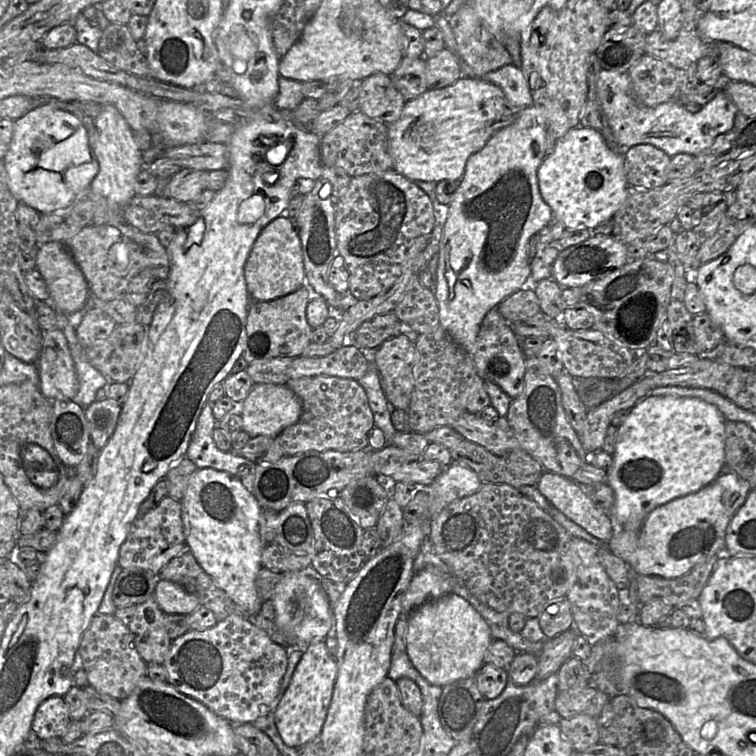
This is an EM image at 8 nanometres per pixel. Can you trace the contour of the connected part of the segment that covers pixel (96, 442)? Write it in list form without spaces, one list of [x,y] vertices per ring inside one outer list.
[[[112,399],[95,400],[86,407],[85,418],[89,426],[90,442],[100,451],[112,436],[121,405]]]

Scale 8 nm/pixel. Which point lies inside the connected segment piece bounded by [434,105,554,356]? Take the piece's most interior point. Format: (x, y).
(497, 208)

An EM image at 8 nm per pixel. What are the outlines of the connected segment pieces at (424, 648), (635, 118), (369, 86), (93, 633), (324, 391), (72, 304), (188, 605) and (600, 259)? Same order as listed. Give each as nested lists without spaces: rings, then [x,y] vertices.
[[[449,593],[432,599],[408,616],[406,652],[421,675],[444,687],[456,680],[476,675],[484,665],[484,655],[493,640],[481,614],[463,597]]]
[[[602,69],[597,80],[598,100],[607,118],[616,142],[621,148],[650,144],[672,157],[679,153],[693,156],[709,148],[716,137],[734,126],[737,106],[725,91],[719,92],[697,113],[689,112],[677,99],[654,107],[636,101],[628,72]]]
[[[375,73],[361,80],[357,111],[389,125],[400,118],[405,102],[389,75]]]
[[[96,614],[82,636],[78,651],[89,686],[114,699],[124,700],[147,677],[146,663],[137,652],[133,634],[114,615]]]
[[[320,375],[291,379],[285,385],[296,394],[302,405],[298,422],[274,437],[286,456],[308,451],[351,452],[369,449],[374,417],[366,393],[357,380]]]
[[[63,242],[41,244],[36,269],[46,282],[50,303],[58,313],[72,314],[86,306],[88,284]]]
[[[159,580],[154,597],[159,608],[166,614],[189,615],[201,604],[198,598],[185,590],[180,584]]]
[[[612,234],[592,235],[587,240],[560,251],[552,265],[552,279],[561,288],[582,287],[628,263],[627,244],[616,239]]]

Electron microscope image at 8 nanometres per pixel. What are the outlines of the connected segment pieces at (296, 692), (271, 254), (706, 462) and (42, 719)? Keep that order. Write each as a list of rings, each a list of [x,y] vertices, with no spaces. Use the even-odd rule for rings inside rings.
[[[325,639],[313,641],[305,647],[291,682],[274,710],[277,730],[287,746],[299,748],[321,733],[337,674],[337,661],[329,654]]]
[[[279,216],[262,229],[246,261],[244,274],[251,301],[271,301],[306,285],[301,241],[292,219]]]
[[[647,395],[638,401],[618,428],[612,465],[607,470],[607,483],[615,494],[611,510],[615,525],[638,532],[647,515],[658,506],[695,493],[712,483],[725,466],[726,421],[717,407],[699,398]]]
[[[52,696],[37,708],[32,722],[32,731],[41,740],[62,738],[72,719],[64,698]]]

